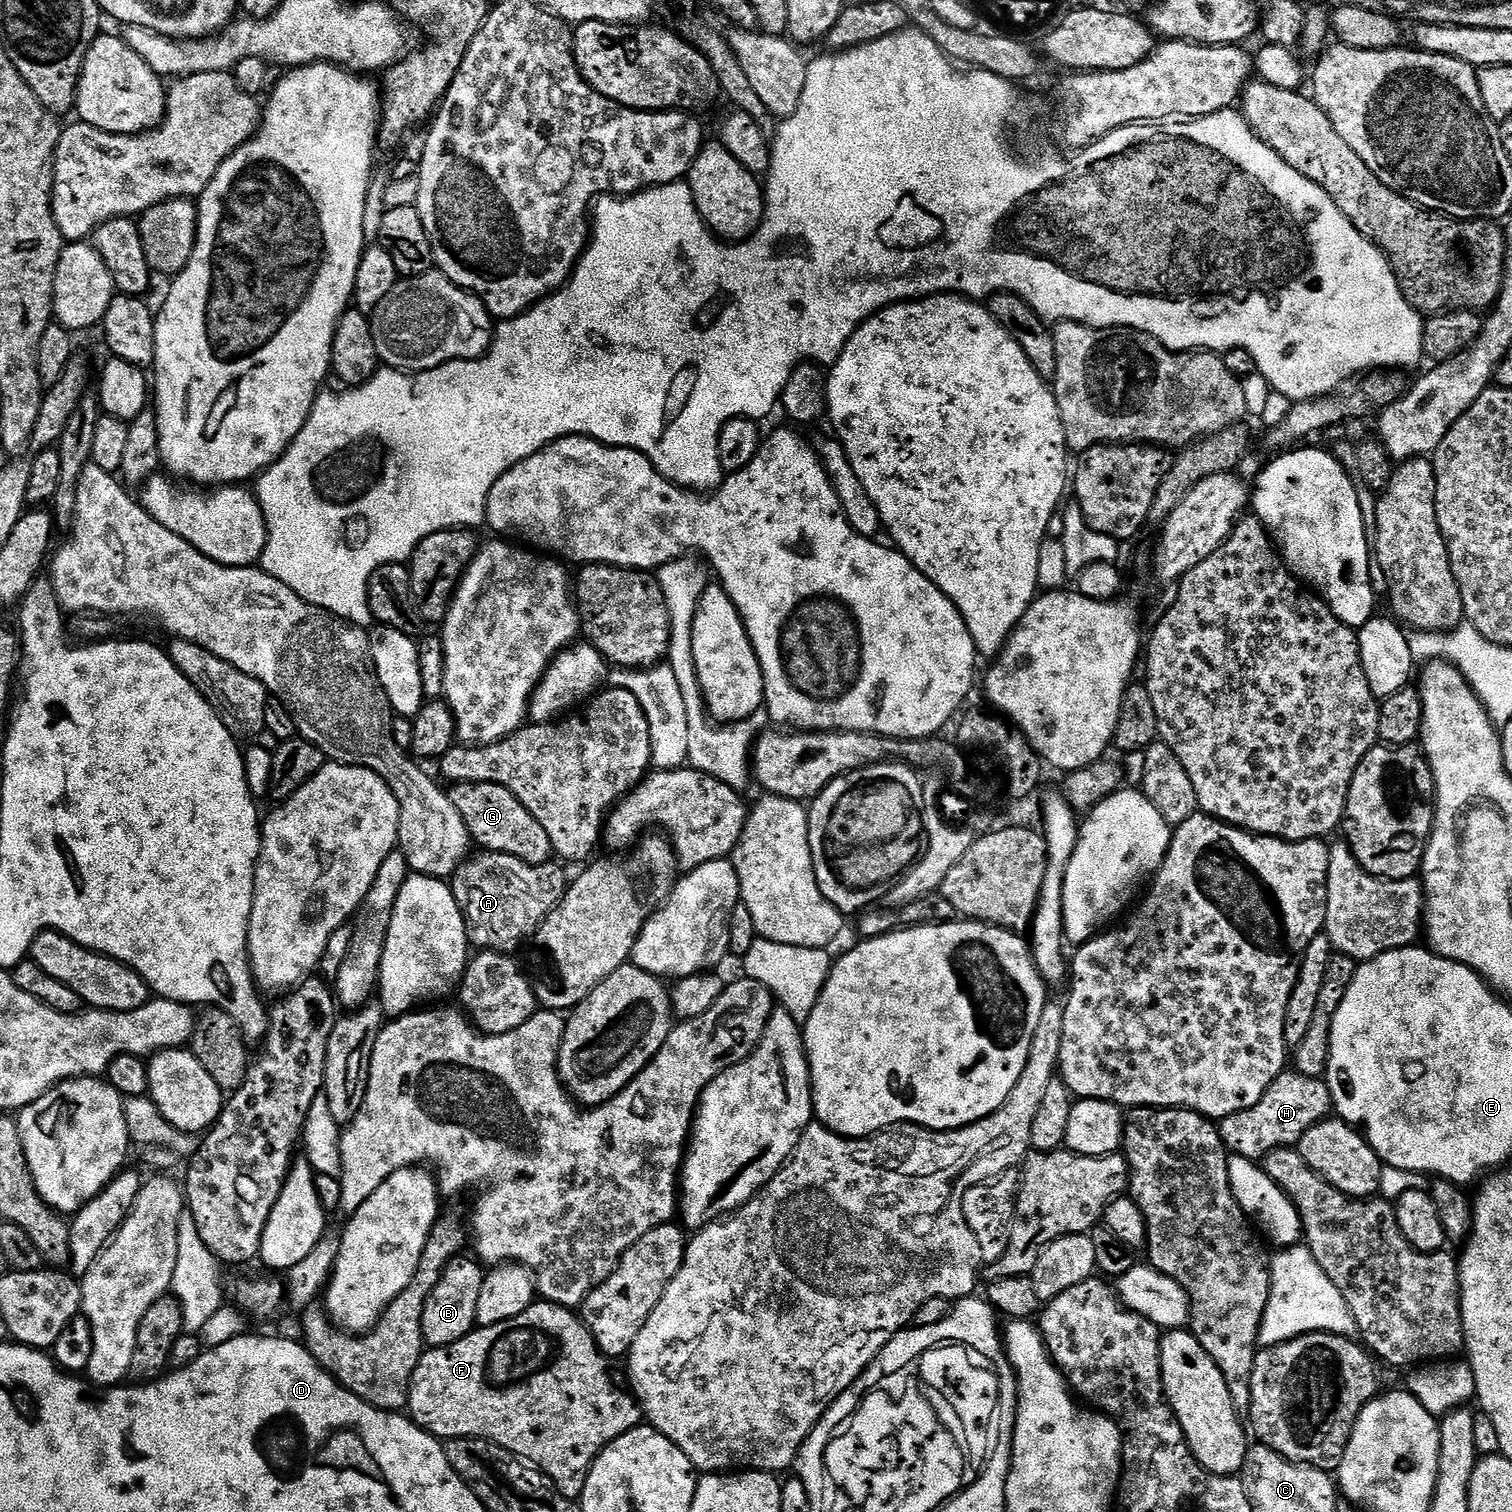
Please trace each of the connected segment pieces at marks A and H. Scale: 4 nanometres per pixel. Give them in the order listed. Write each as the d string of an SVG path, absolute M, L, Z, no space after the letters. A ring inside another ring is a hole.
M481 851L479 855L465 860L450 880L464 915L469 945L476 950L515 953L515 948L539 929L564 897L564 872L556 862L527 864L501 852Z
M1285 1070L1268 1087L1266 1094L1250 1106L1250 1110L1230 1114L1219 1121L1218 1127L1224 1147L1231 1155L1260 1162L1268 1152L1299 1145L1302 1134L1306 1134L1310 1126L1329 1119L1333 1112L1332 1095L1324 1080L1306 1078L1306 1074L1301 1072Z

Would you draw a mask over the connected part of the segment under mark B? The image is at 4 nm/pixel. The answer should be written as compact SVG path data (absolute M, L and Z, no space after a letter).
M475 1259L451 1260L438 1278L438 1286L430 1290L422 1310L422 1334L428 1348L441 1348L458 1342L477 1327L478 1298L482 1295L482 1282L486 1272Z

